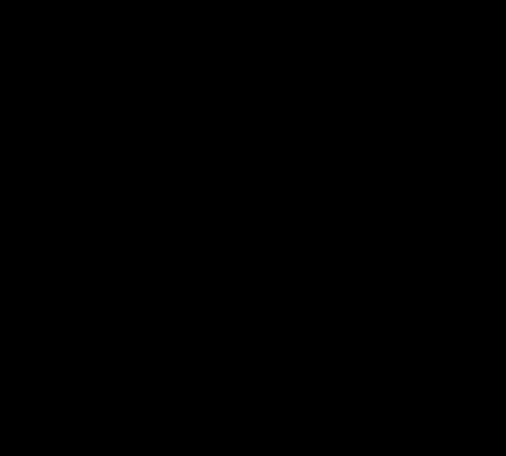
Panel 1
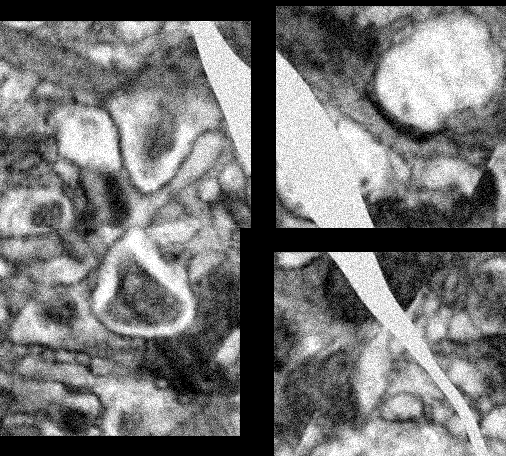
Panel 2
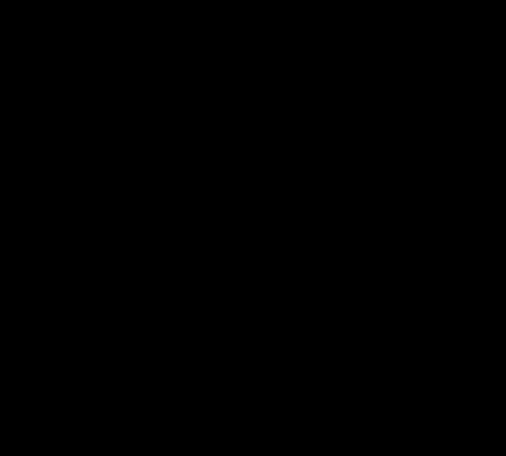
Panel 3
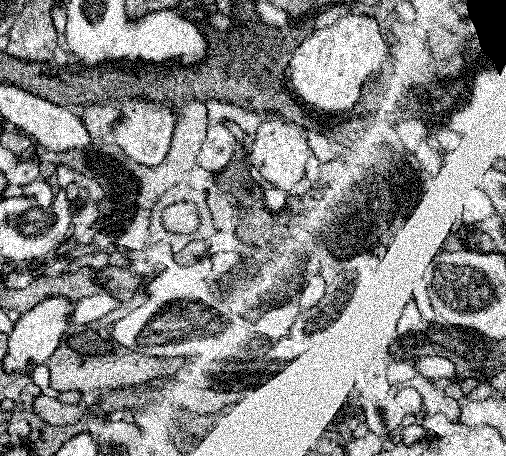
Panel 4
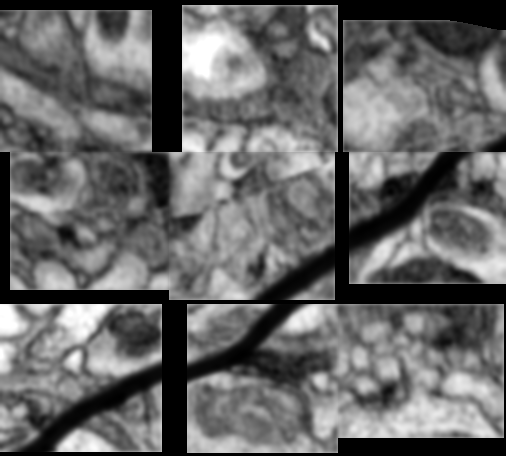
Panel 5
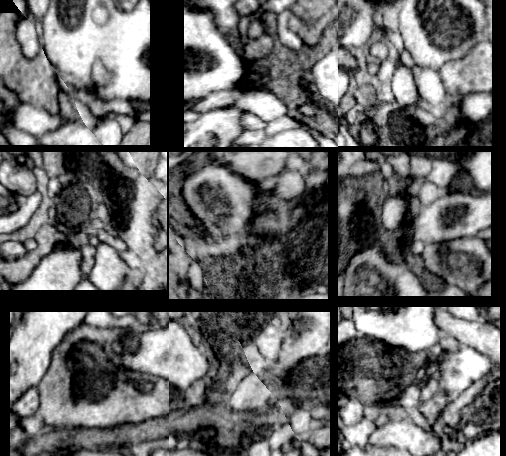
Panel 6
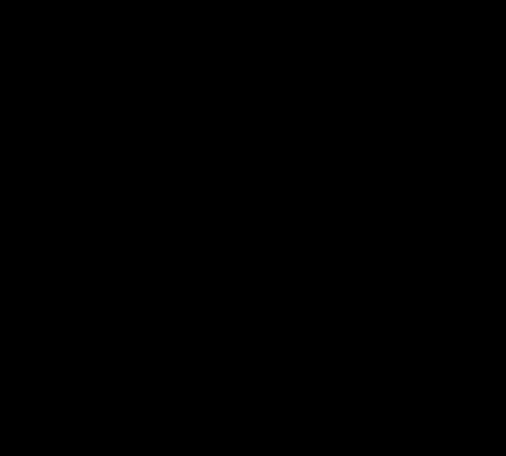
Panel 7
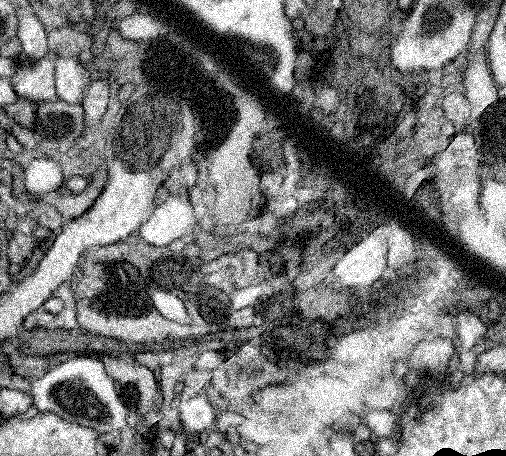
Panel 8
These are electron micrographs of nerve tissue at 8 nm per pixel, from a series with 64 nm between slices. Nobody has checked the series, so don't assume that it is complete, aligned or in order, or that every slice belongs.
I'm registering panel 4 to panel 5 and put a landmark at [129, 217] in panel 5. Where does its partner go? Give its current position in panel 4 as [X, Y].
[66, 257]

